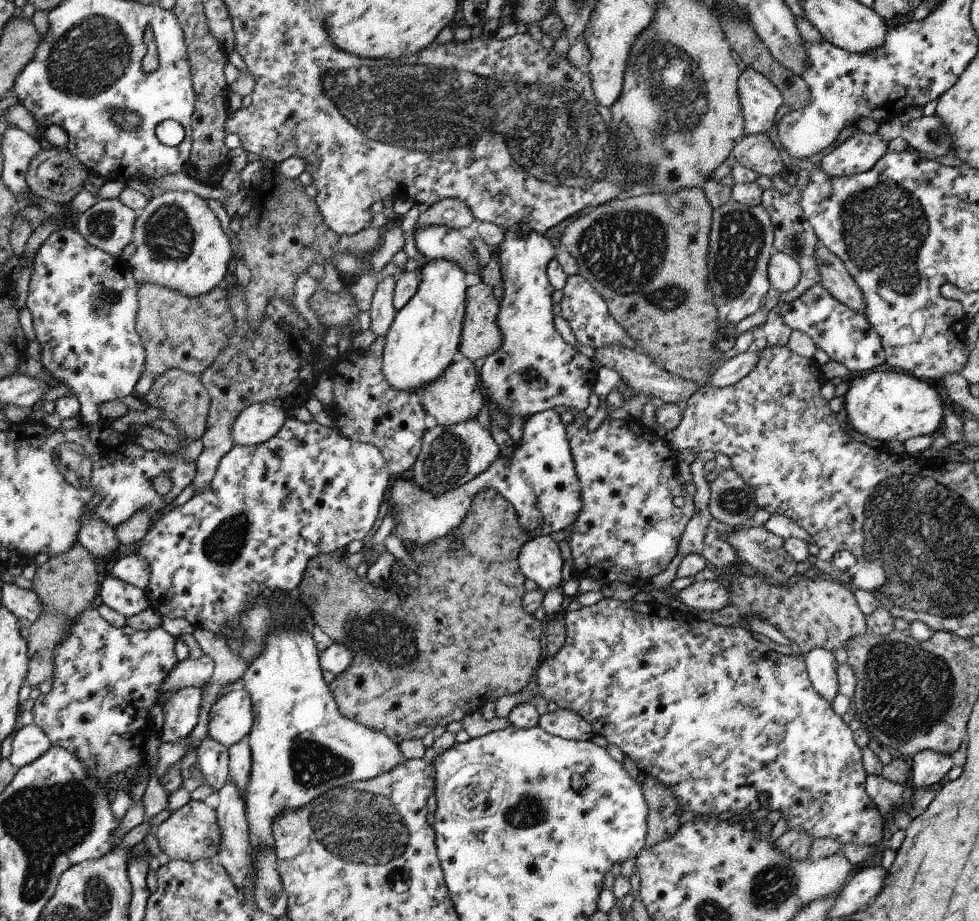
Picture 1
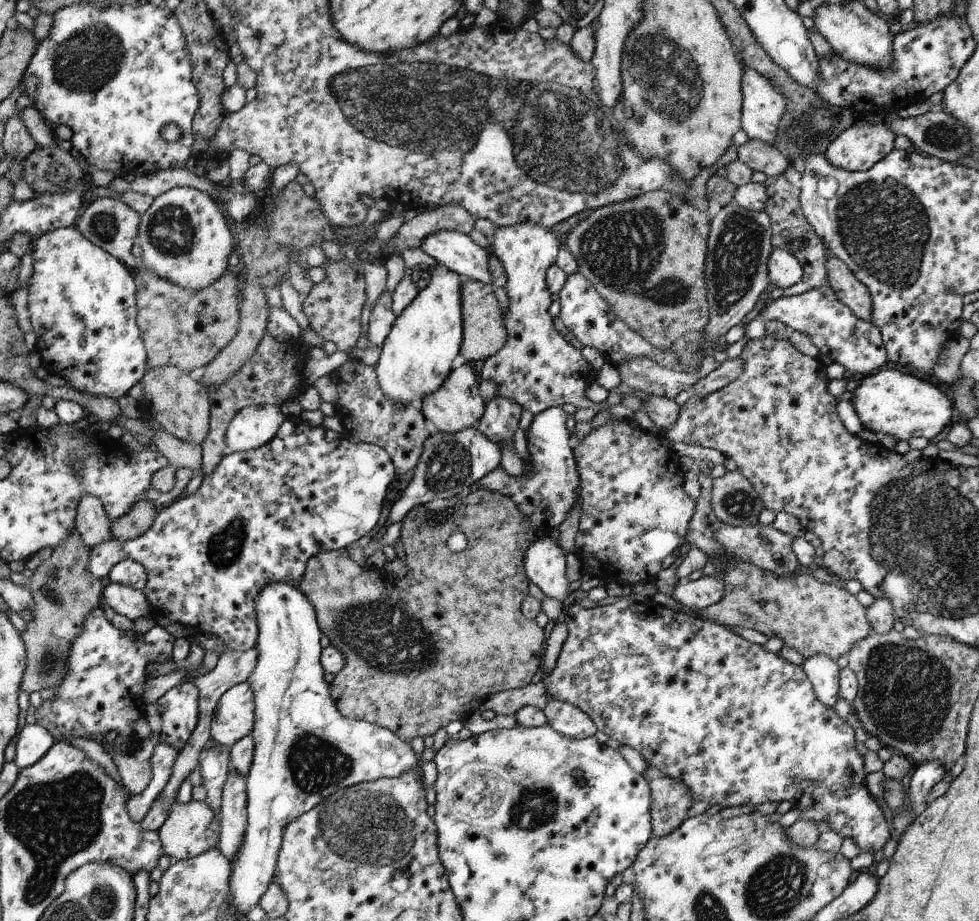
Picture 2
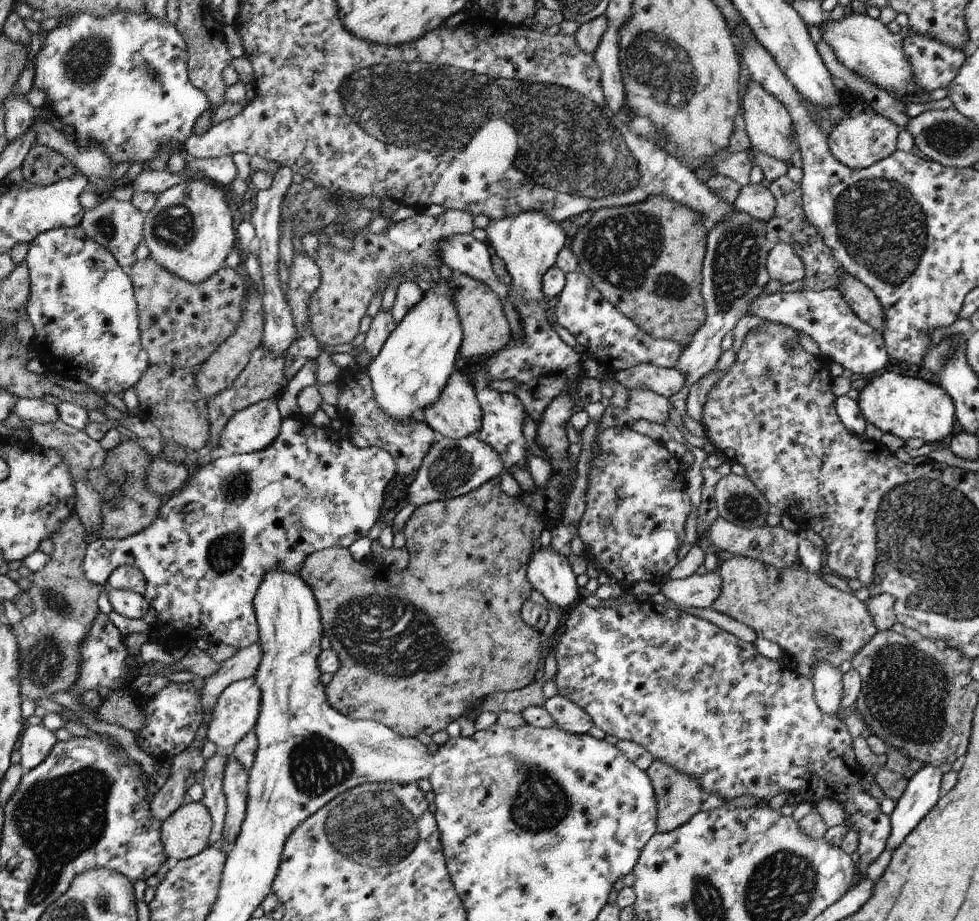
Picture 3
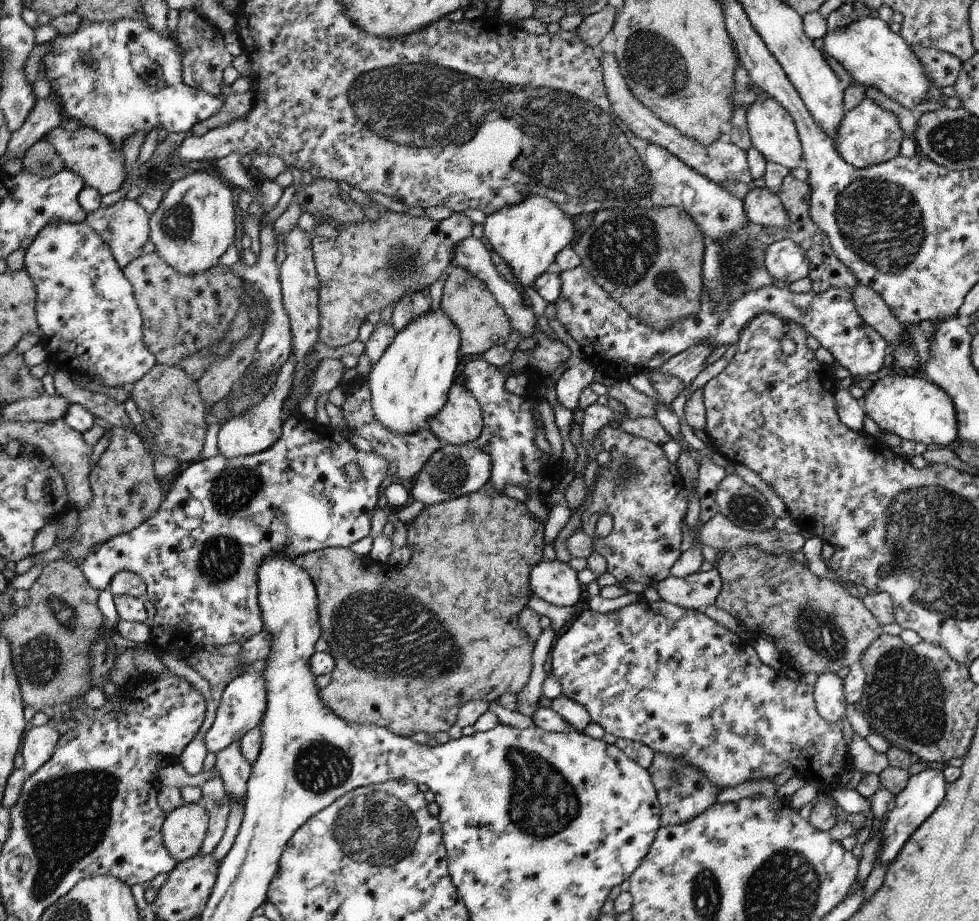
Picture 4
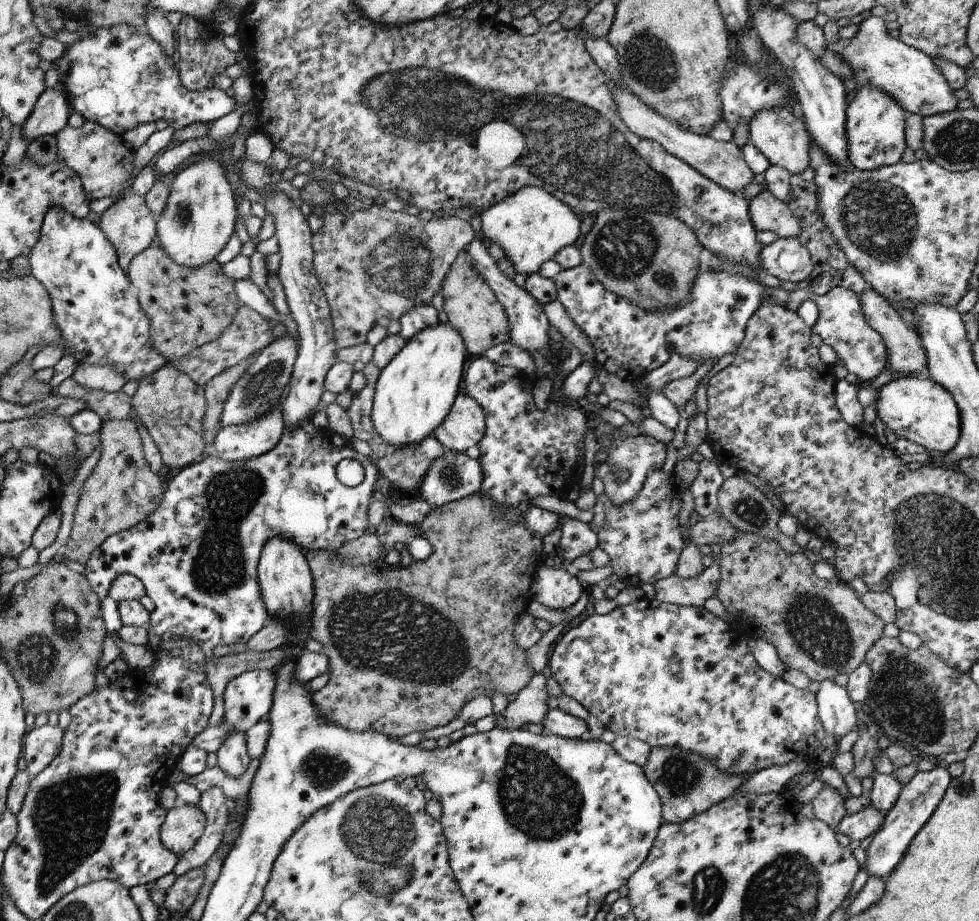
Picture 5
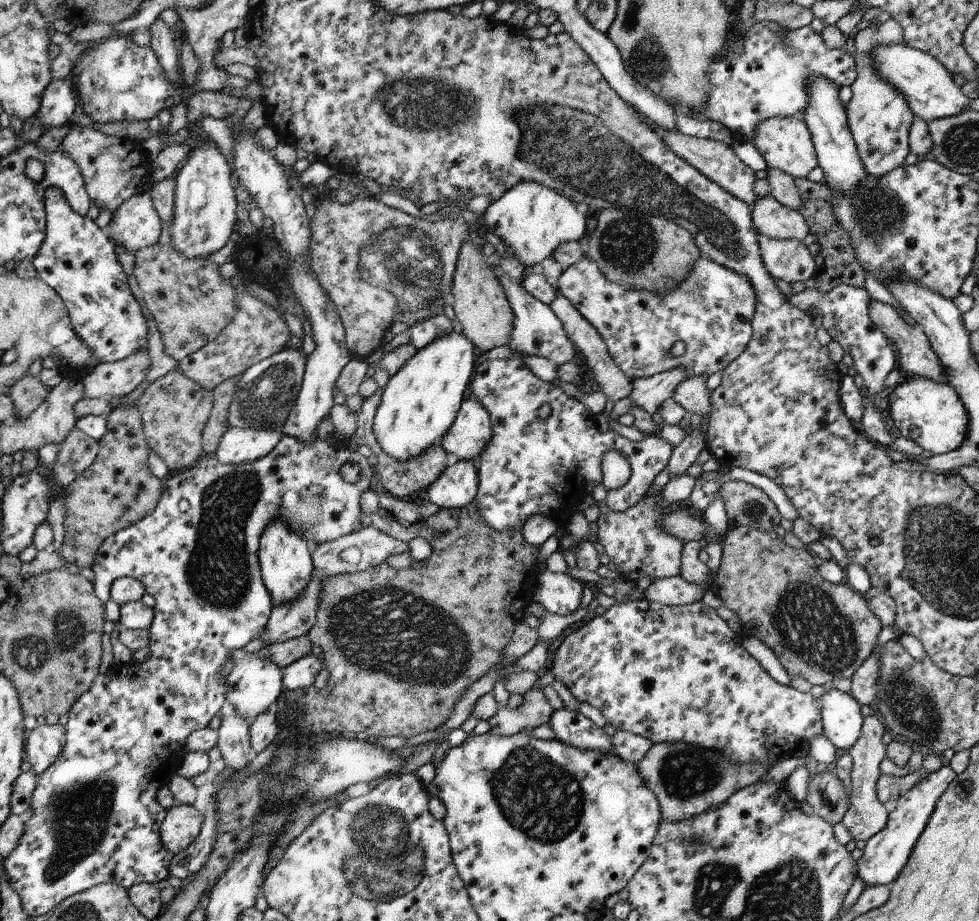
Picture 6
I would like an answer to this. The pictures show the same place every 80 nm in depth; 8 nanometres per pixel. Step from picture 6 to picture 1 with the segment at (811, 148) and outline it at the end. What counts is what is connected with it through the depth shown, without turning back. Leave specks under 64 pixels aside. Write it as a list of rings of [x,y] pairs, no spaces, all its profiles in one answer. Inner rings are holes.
[[[751,68],[744,69],[738,83],[747,134],[767,133],[783,104],[782,91],[771,79]]]

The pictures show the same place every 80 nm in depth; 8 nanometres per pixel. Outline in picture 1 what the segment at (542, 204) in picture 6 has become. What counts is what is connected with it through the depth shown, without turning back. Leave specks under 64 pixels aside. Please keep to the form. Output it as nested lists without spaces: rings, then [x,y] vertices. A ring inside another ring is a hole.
[[[508,229],[504,242],[494,249],[494,255],[499,260],[504,283],[499,312],[504,342],[496,353],[484,360],[478,372],[483,379],[480,388],[486,390],[489,407],[512,414],[512,424],[506,431],[517,445],[523,440],[524,418],[556,406],[586,410],[596,382],[596,372],[592,366],[594,360],[564,342],[554,326],[554,288],[547,278],[548,265],[554,261],[552,244],[540,232],[529,230],[518,235],[516,229]]]

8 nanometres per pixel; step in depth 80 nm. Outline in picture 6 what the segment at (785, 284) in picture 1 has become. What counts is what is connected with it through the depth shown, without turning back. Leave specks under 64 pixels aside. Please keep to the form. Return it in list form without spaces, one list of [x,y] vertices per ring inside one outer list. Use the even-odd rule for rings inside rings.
[[[760,235],[759,245],[764,266],[772,278],[791,284],[816,277],[818,266],[802,241],[771,239]]]

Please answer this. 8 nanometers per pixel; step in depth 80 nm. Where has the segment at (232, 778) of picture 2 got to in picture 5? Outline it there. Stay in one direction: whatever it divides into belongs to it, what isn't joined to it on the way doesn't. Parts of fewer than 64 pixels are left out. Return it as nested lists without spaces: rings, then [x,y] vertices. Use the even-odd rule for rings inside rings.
[[[231,729],[216,753],[217,765],[228,776],[238,778],[250,769],[252,758],[247,750],[246,734],[243,731]]]

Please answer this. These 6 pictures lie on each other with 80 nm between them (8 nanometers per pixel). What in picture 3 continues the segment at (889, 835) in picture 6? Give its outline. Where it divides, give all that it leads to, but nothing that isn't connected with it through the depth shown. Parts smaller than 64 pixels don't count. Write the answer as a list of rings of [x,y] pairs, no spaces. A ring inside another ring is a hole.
[[[926,765],[915,772],[907,781],[904,794],[898,799],[898,802],[895,802],[895,808],[889,815],[891,820],[891,833],[887,840],[888,849],[894,850],[938,802],[944,771],[945,769],[943,767]]]

